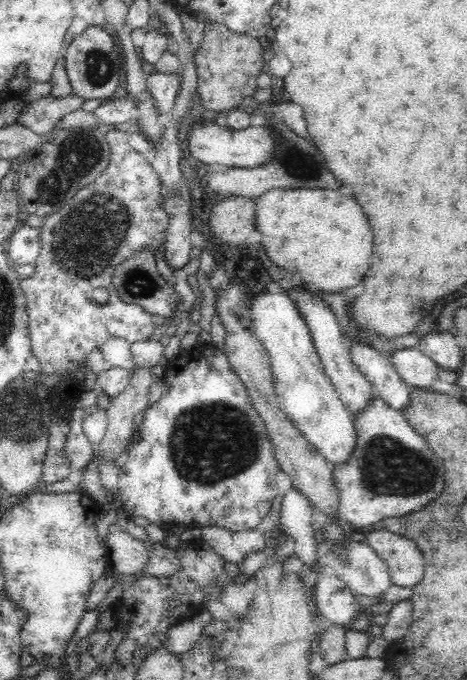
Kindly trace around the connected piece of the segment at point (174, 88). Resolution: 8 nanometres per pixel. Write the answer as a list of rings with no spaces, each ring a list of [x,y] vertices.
[[[182,72],[172,74],[151,74],[146,76],[148,91],[154,98],[156,114],[170,112],[176,102],[182,84]]]

